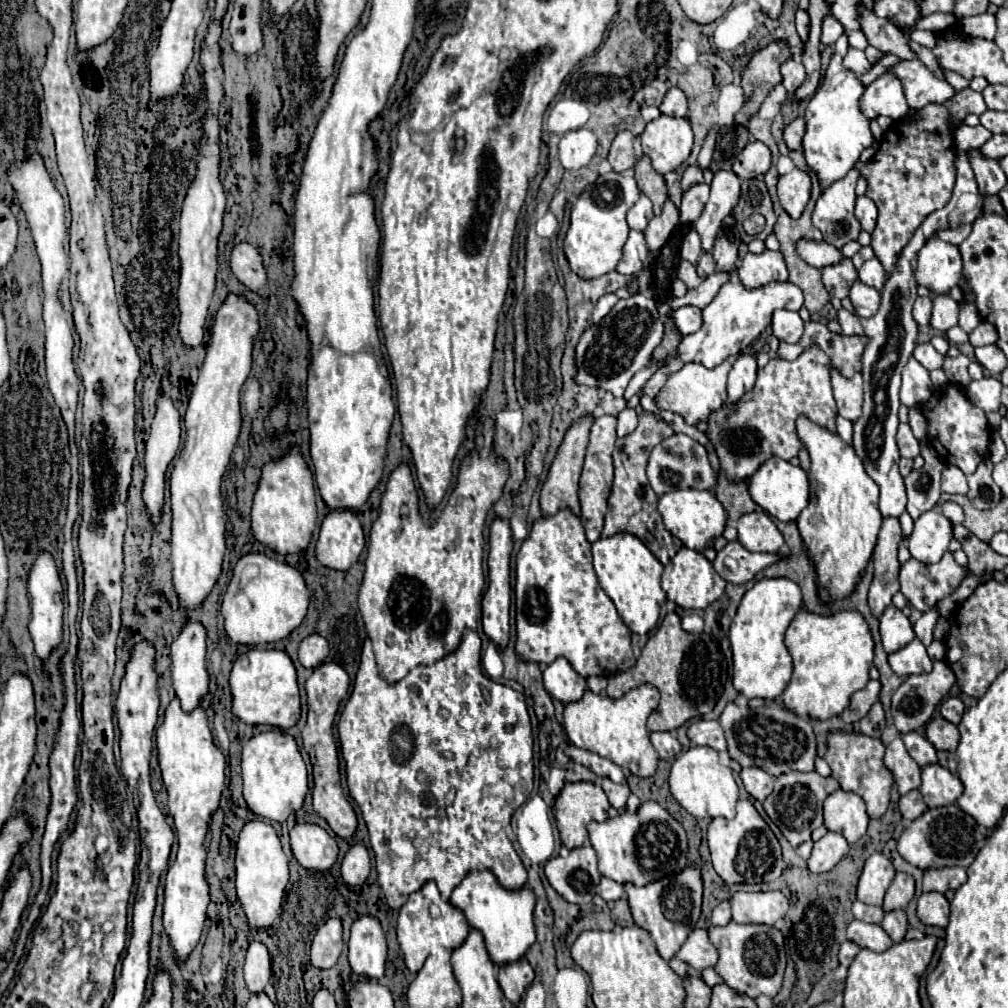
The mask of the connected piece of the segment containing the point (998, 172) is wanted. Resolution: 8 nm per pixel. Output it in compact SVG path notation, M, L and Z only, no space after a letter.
M969 150L969 162L971 168L975 172L975 182L979 186L979 192L983 196L991 196L991 194L999 194L1003 190L1003 186L1007 184L1007 178L999 166L997 160L987 160L981 158L977 150Z

